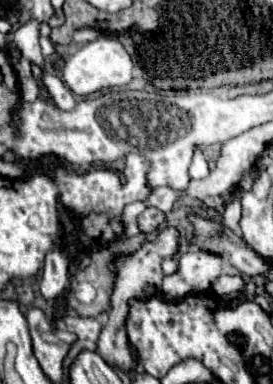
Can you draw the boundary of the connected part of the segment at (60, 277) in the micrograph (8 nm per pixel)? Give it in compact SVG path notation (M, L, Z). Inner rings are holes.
M52 250L46 256L46 264L44 264L44 272L42 272L42 280L40 280L40 294L44 300L52 300L58 294L62 294L62 290L68 286L70 280L70 270L68 270L68 256L66 252L60 250Z

